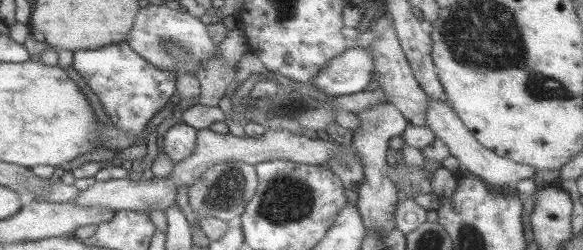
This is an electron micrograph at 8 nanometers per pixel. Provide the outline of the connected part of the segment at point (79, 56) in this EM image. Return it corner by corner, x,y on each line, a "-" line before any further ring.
127,41
76,51
74,68
94,88
116,128
138,137
138,144
147,144
148,135
144,133
148,122
164,110
178,92
178,75
154,67

